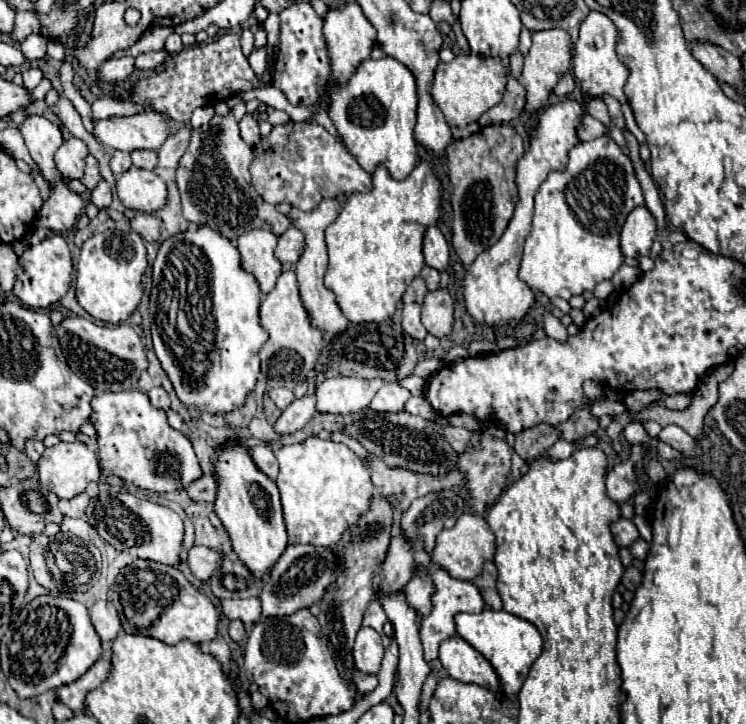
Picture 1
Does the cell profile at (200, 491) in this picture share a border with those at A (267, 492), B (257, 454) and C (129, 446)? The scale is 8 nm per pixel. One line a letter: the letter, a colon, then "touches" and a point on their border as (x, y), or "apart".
A: touches (217, 485)
B: apart
C: touches (194, 480)

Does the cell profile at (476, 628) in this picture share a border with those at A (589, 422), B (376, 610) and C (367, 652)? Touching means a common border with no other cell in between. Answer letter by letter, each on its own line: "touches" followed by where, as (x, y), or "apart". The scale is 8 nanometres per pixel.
A: apart
B: apart
C: apart

